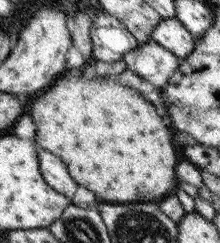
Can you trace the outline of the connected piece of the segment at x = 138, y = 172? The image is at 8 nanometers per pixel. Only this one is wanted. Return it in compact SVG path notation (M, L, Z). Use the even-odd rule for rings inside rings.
M73 72L73 77L59 77L51 87L47 86L43 95L31 103L29 117L35 123L34 139L37 145L57 155L65 163L75 183L93 191L97 197L105 197L109 203L153 201L177 189L177 159L169 129L163 125L159 113L143 98L142 93L121 85L114 77L96 75L85 79L79 72Z

